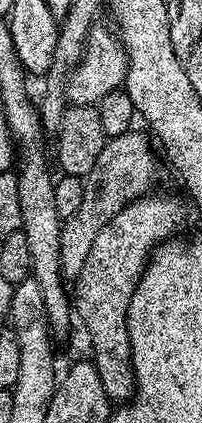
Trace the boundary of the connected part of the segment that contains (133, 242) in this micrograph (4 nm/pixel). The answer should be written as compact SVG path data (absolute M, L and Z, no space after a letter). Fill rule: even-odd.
M150 192L143 198L136 198L123 208L123 212L111 216L111 220L99 228L99 236L95 236L95 244L91 244L91 252L71 286L76 317L85 325L89 342L93 345L91 361L99 372L99 380L103 380L107 396L117 404L124 403L135 393L127 332L127 308L131 296L137 291L137 281L149 263L149 255L160 243L174 237L185 222L186 203L169 194L157 193Z

